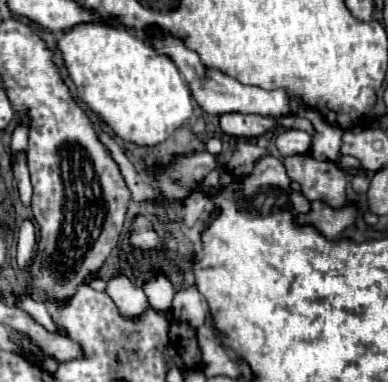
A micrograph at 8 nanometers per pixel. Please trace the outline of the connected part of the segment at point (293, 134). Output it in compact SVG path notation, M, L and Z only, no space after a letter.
M285 130L277 136L275 144L283 156L295 156L295 154L307 154L311 150L311 134L301 130Z

